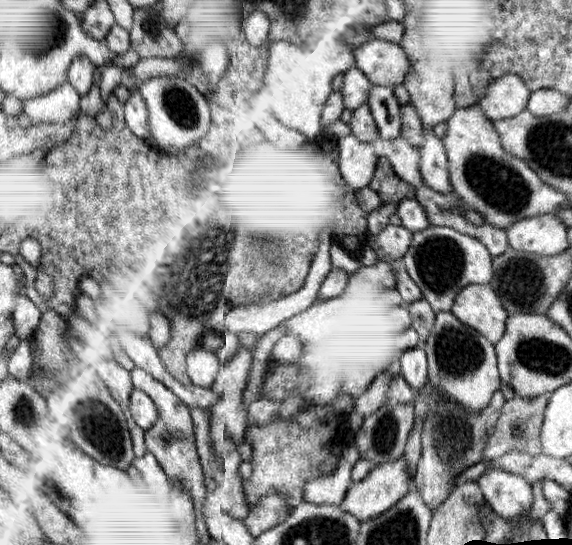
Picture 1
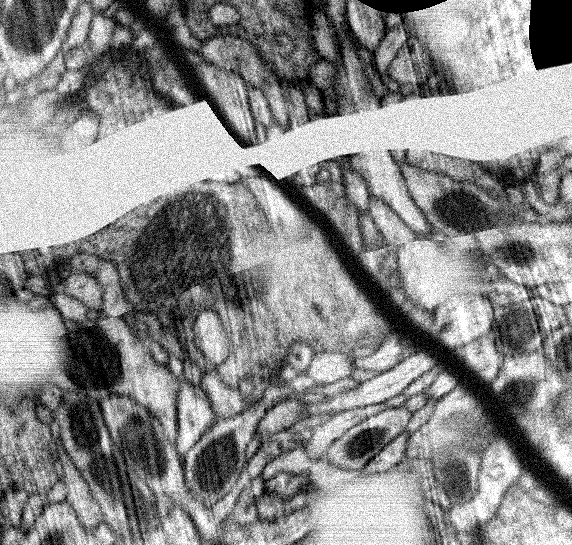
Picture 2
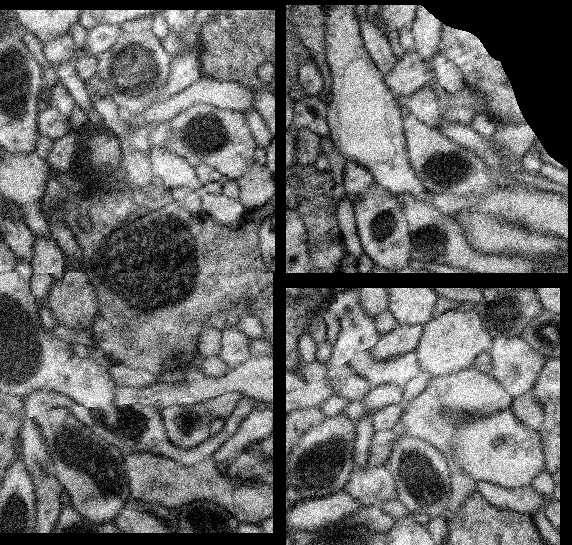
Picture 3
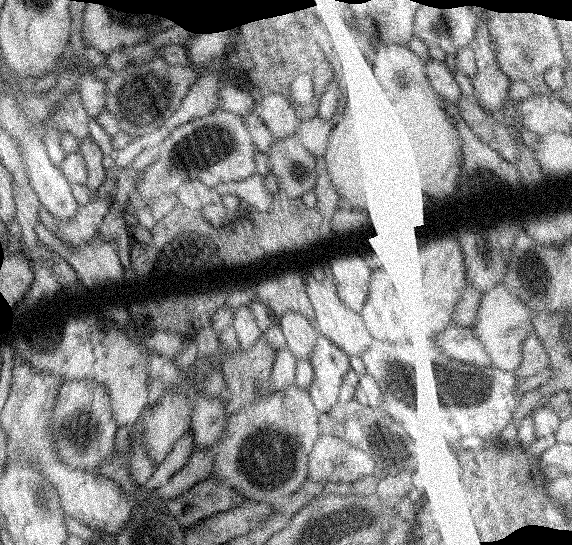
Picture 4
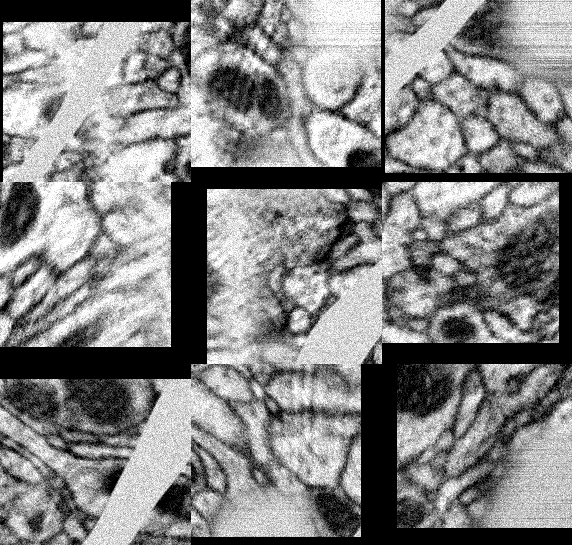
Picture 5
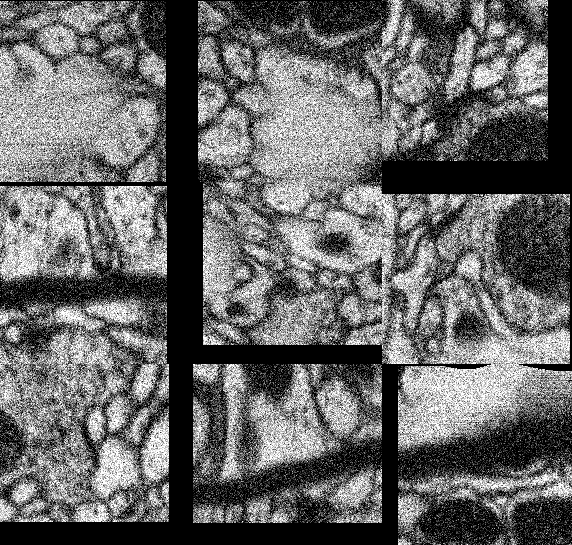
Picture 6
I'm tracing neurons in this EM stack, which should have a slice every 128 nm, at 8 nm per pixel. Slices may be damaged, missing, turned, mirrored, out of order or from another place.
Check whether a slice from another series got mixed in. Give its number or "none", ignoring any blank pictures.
none

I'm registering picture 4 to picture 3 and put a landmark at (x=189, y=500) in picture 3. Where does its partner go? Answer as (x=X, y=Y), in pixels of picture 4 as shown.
(x=140, y=534)

